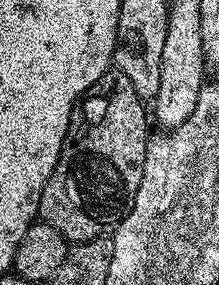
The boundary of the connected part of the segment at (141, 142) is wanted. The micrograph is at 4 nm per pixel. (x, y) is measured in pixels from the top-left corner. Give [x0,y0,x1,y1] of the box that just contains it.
[36,70,151,244]

